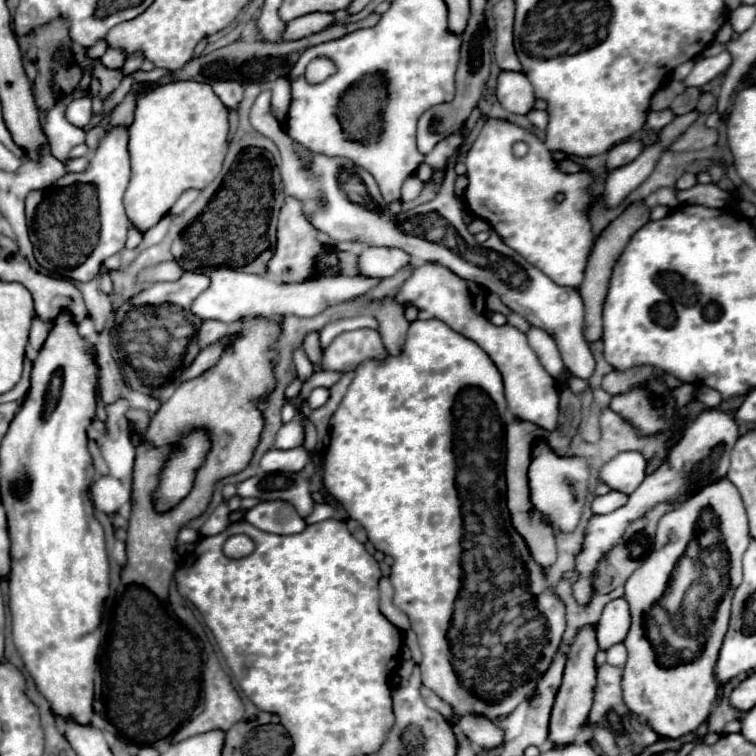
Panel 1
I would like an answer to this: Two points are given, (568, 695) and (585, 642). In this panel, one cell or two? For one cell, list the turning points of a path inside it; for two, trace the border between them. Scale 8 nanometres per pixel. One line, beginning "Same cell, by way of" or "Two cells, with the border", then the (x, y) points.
Same cell, by way of (573, 696)

